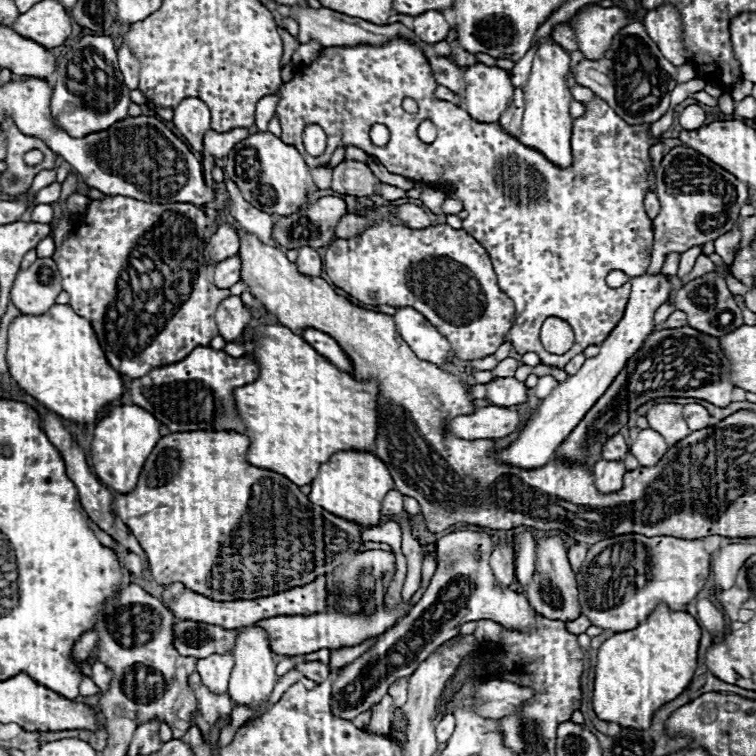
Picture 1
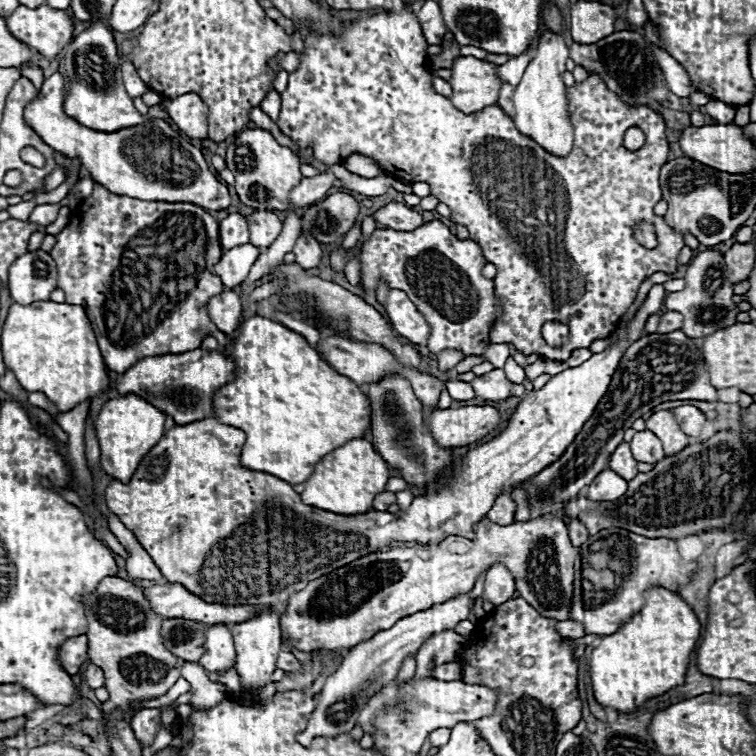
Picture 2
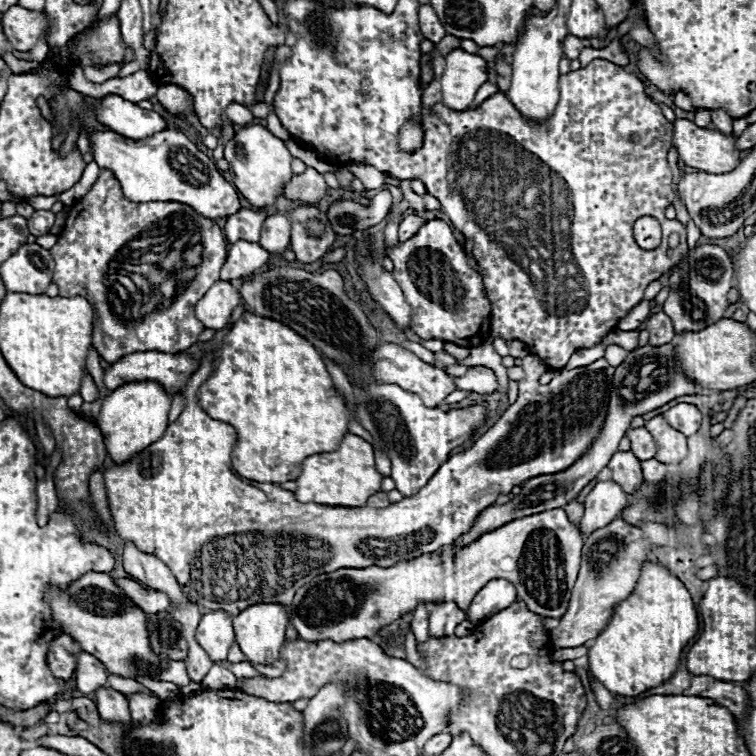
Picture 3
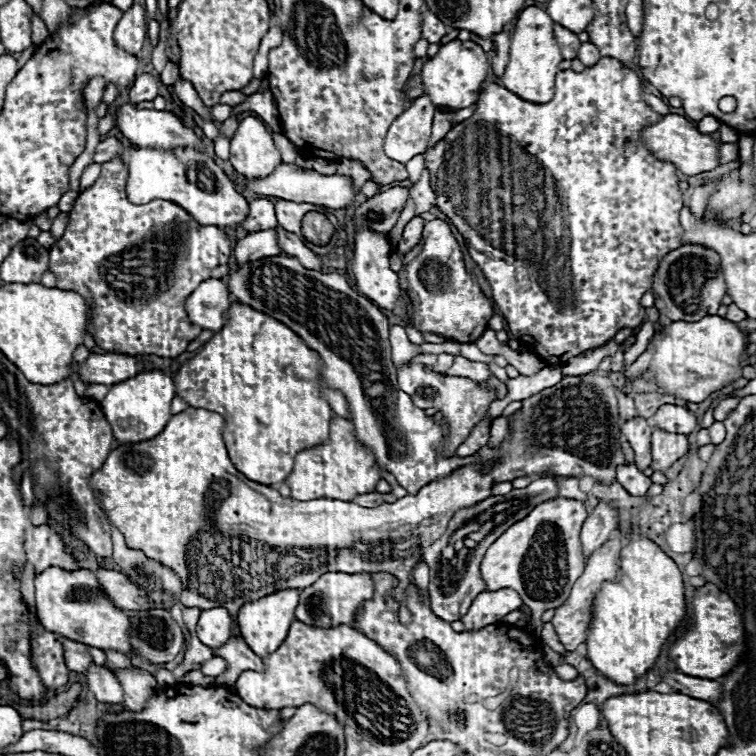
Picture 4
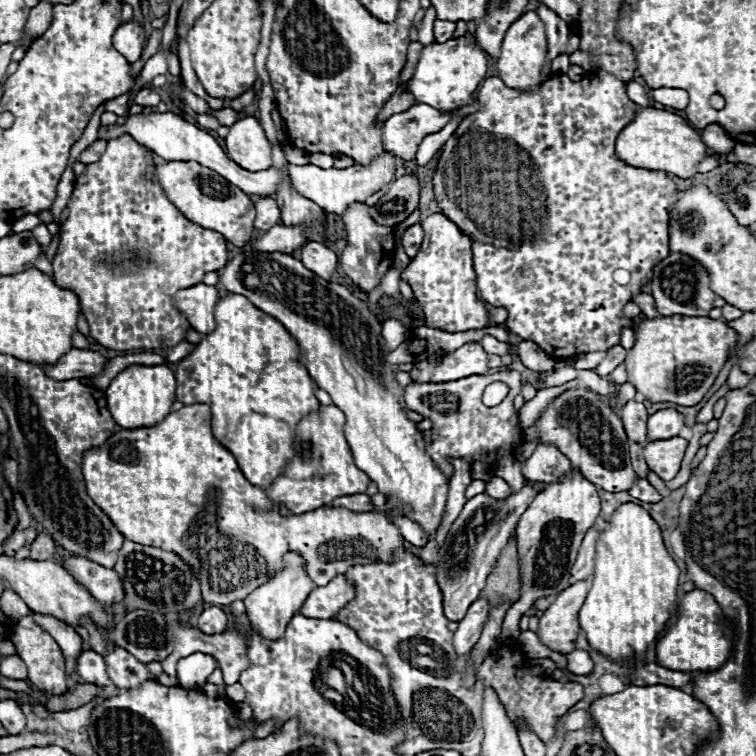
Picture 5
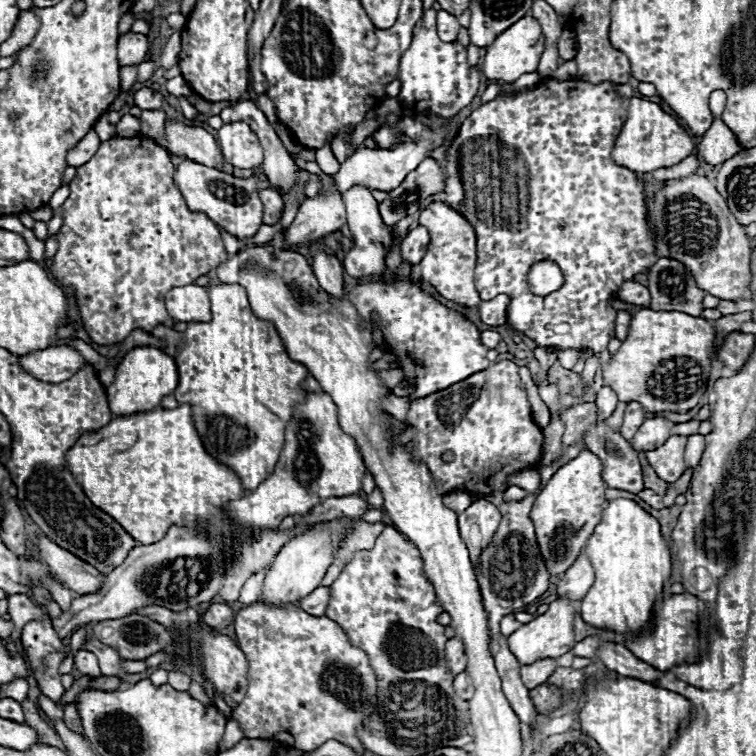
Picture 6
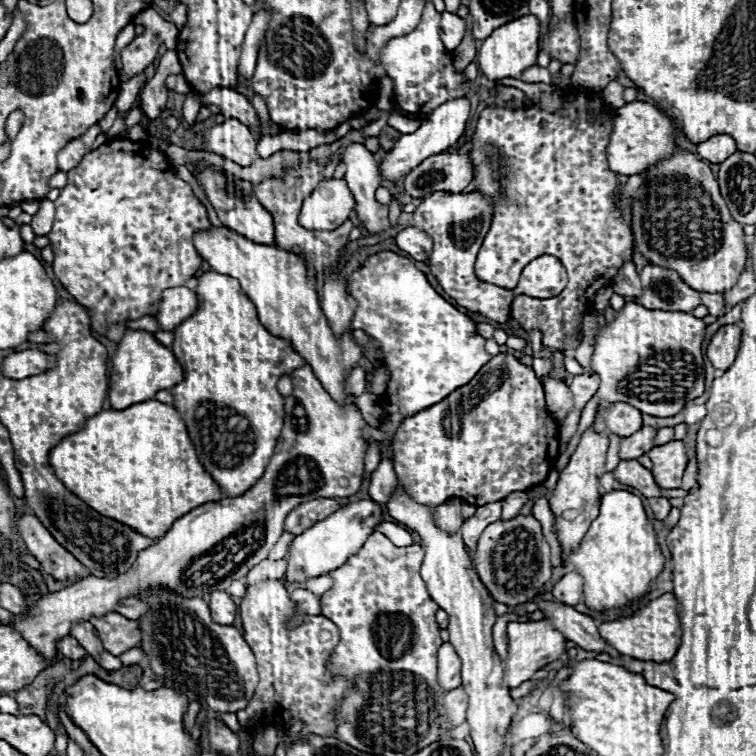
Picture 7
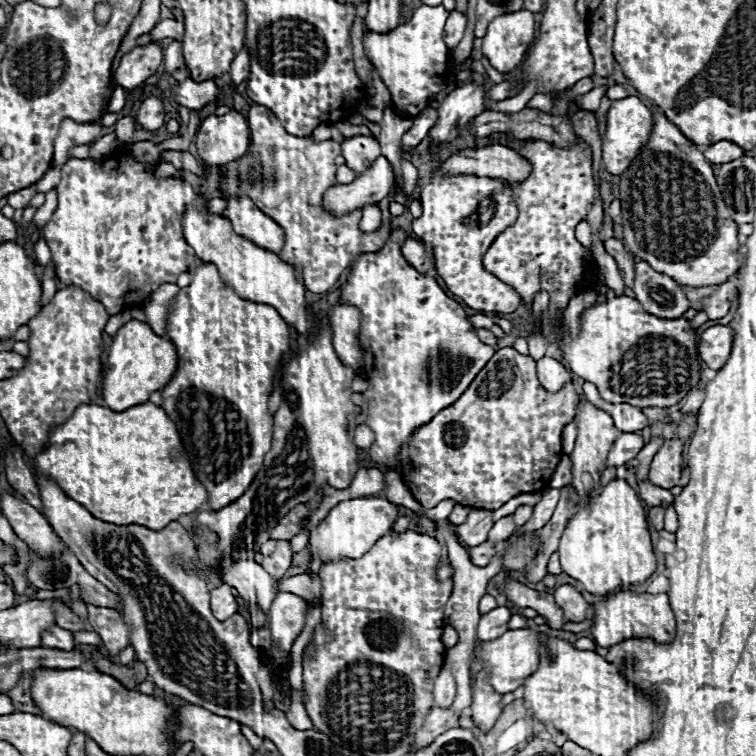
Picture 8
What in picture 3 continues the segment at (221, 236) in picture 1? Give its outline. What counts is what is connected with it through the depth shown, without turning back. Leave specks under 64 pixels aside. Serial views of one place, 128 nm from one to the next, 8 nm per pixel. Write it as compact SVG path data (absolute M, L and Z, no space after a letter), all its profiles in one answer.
M242 208L238 214L226 220L226 238L230 244L238 240L248 240L248 242L258 242L262 224L268 218L268 212L262 210L248 210Z

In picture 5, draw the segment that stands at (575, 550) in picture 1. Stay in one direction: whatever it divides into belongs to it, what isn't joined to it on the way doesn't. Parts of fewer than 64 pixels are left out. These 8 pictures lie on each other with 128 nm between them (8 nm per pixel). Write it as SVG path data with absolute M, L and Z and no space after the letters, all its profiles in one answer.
M538 444L534 454L522 462L522 474L530 482L556 482L570 470L570 460L554 444Z

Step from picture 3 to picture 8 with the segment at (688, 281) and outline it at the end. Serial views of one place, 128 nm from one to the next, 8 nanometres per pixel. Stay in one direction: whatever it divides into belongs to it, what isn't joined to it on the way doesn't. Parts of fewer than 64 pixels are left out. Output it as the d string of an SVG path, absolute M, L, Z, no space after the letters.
M638 262L634 266L634 284L632 284L632 290L636 294L636 300L642 304L642 308L652 314L652 316L658 316L658 318L680 318L690 306L688 306L688 298L684 298L680 286L668 278L666 274L658 274L654 272L646 262Z

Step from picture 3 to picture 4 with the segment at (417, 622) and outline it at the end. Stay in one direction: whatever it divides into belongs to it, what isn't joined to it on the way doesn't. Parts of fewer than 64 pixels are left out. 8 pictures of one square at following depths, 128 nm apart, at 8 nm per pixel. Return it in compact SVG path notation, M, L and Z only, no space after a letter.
M420 560L412 572L412 580L416 586L420 586L420 592L426 594L428 588L428 564L424 560Z

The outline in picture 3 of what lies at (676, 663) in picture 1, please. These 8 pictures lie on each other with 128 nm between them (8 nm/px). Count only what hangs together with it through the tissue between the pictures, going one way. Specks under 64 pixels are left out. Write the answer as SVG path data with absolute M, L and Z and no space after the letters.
M648 560L642 564L642 572L636 584L636 590L616 604L612 618L604 632L596 636L594 646L588 650L590 658L590 672L592 676L602 682L612 694L618 696L638 696L644 690L662 684L664 680L672 678L676 672L676 662L680 658L682 648L688 644L688 640L694 638L698 630L698 614L694 608L694 602L684 588L684 584L658 560Z

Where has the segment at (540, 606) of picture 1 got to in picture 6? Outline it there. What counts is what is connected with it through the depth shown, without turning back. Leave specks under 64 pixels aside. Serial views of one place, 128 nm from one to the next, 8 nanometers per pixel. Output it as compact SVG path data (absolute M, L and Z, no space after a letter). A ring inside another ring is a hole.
M582 450L574 460L562 466L550 478L548 484L538 494L530 518L534 522L538 546L544 554L550 576L558 576L564 570L568 570L568 566L572 566L572 562L580 556L582 548L586 546L586 540L590 538L592 530L602 518L602 510L606 502L604 490L606 484L602 482L600 458L590 450ZM318 586L316 590L312 590L308 596L304 596L300 600L300 608L306 610L308 614L312 616L324 616L326 612L326 606L328 606L328 588L324 586Z

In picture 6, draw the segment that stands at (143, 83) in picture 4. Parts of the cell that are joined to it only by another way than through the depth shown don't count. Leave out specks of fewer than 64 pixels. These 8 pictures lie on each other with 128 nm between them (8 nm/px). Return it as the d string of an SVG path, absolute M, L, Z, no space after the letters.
M142 88L134 94L134 100L136 100L136 106L142 110L160 110L164 96L152 88Z

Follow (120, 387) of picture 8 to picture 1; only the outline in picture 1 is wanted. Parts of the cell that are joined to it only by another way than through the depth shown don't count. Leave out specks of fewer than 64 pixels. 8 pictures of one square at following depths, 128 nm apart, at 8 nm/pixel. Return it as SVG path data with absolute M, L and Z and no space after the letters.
M136 404L128 406L116 406L112 408L94 430L92 440L92 462L96 476L102 484L110 486L118 494L126 494L136 486L136 478L140 474L140 466L144 466L148 454L152 452L152 446L160 440L160 422L148 414L144 408Z

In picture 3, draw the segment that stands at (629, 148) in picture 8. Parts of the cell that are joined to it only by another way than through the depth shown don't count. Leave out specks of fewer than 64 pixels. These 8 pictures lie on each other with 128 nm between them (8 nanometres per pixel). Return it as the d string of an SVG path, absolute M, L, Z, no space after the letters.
M676 118L672 122L672 146L678 150L678 158L684 166L702 170L702 172L712 172L712 174L720 174L720 172L728 172L734 170L740 164L740 156L742 152L734 148L734 136L724 136L718 130L708 130L708 128L698 128L694 122L684 120L684 118Z

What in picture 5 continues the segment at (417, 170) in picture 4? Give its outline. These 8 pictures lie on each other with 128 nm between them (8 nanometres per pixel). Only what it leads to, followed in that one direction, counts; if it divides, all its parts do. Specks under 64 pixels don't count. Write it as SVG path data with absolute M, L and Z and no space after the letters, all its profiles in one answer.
M462 116L452 118L452 120L450 120L450 124L448 124L444 130L440 130L440 132L436 132L436 134L426 136L426 138L420 142L418 152L416 152L416 162L418 162L418 166L424 166L426 162L430 162L430 160L432 160L432 156L442 148L442 144L444 144L455 132L460 120L462 120Z

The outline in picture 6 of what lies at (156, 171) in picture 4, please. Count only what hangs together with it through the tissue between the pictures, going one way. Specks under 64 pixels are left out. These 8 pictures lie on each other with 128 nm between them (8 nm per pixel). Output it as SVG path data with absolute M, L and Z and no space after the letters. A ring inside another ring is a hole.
M90 130L90 132L74 146L74 150L68 150L68 154L66 154L68 164L70 164L70 166L72 166L72 164L74 164L74 166L82 166L84 162L88 162L88 158L92 158L92 154L96 154L98 146L100 146L98 134L96 134L94 130ZM184 160L182 164L178 164L174 180L180 186L182 196L190 210L206 212L210 220L214 220L218 226L228 230L232 236L236 236L240 240L248 240L262 226L264 206L258 198L258 188L256 188L258 178L256 176L236 178L236 176L224 174L216 168L210 168L210 166L192 162L192 160Z

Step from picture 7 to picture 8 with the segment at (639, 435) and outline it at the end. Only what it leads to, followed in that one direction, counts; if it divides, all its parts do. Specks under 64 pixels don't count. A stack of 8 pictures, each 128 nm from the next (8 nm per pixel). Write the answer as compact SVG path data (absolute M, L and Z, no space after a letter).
M622 432L616 442L612 444L610 452L608 452L608 466L624 466L626 462L630 462L632 458L636 458L636 454L642 450L644 440L638 434L632 432Z

